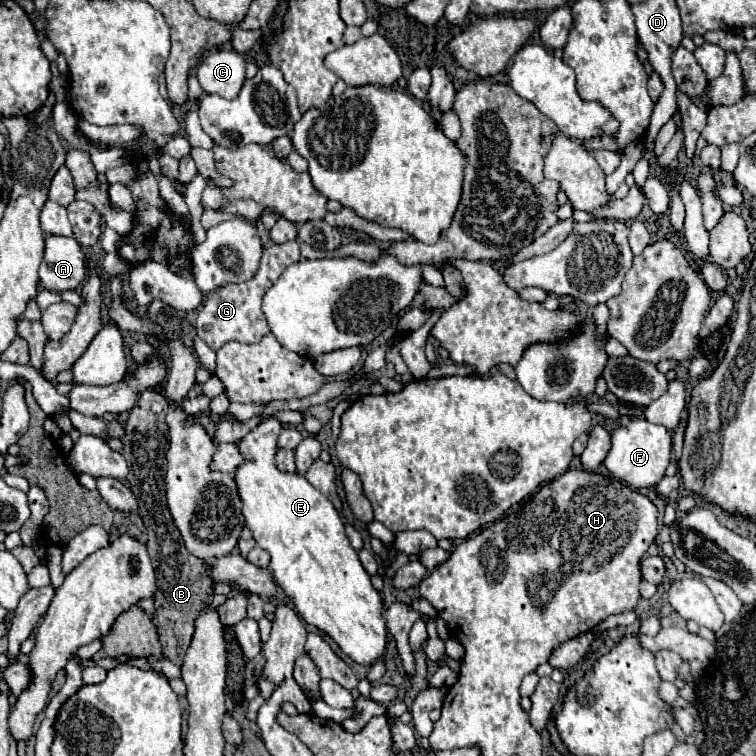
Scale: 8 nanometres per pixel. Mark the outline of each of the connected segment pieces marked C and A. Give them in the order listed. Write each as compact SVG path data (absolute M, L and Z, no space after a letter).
M217 50L203 56L197 78L207 94L217 94L221 98L235 98L245 80L245 60L233 50Z
M47 236L39 284L51 292L75 290L87 278L85 254L75 238Z

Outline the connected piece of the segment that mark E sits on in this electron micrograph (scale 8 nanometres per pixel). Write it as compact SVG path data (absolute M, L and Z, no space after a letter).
M271 418L251 430L245 438L237 442L239 452L243 456L243 464L235 470L233 478L237 484L237 492L241 498L241 514L245 526L251 530L259 548L269 552L271 562L269 568L275 576L275 582L283 588L283 592L293 600L299 616L327 632L339 648L357 664L375 664L385 654L387 644L387 626L383 618L383 602L379 592L371 584L371 576L365 572L363 564L357 558L357 552L349 544L343 528L343 520L339 518L333 504L313 488L305 476L297 472L277 470L275 454L277 454L277 436L281 432L281 422Z

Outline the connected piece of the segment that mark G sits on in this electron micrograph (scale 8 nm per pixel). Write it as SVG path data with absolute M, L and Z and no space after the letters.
M293 240L293 242L287 242L287 244L271 244L263 250L263 256L261 256L261 262L259 262L259 268L255 272L255 276L247 282L239 282L239 284L225 284L223 288L217 288L213 290L203 308L199 310L199 316L197 316L197 334L199 338L211 348L211 350L219 350L223 344L231 342L231 340L237 340L237 342L247 342L247 344L253 344L253 342L259 342L265 334L269 334L269 328L267 328L267 320L261 312L261 300L265 296L265 292L275 284L275 280L281 276L281 272L299 262L299 244Z

